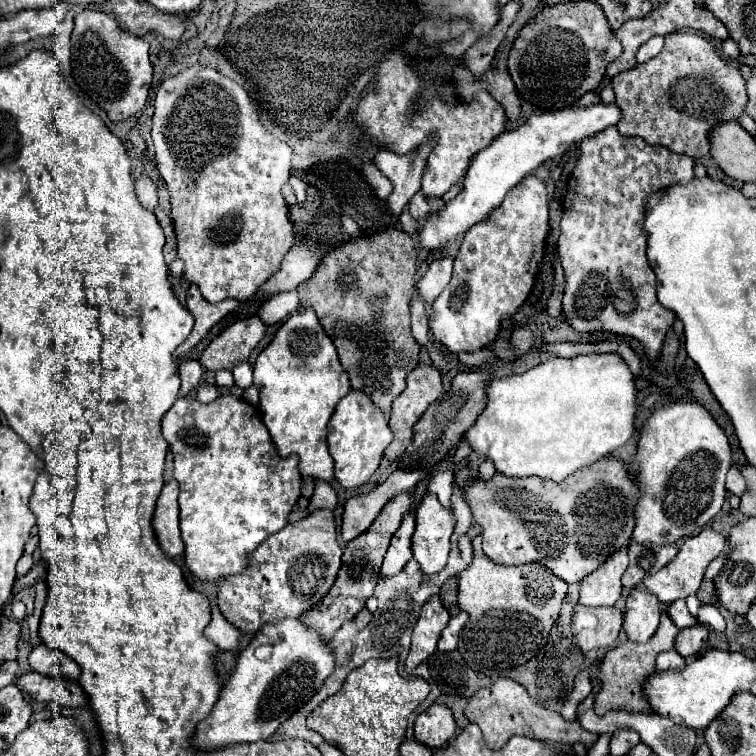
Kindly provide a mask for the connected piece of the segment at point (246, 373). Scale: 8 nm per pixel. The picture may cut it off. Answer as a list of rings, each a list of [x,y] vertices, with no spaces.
[[[248,362],[238,364],[238,366],[232,370],[232,374],[234,374],[234,382],[236,382],[238,388],[246,390],[246,388],[252,386],[252,368],[250,368]]]

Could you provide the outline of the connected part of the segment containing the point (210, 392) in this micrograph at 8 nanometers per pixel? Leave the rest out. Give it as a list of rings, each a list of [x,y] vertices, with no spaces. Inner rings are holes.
[[[202,384],[196,390],[196,398],[202,400],[204,404],[208,404],[208,402],[212,402],[212,400],[218,398],[218,388],[216,386],[208,386],[208,384]]]

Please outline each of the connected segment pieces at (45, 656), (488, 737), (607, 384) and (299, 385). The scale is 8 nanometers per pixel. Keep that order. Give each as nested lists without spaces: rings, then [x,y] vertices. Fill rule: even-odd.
[[[40,644],[38,648],[34,648],[30,652],[30,666],[34,672],[40,674],[48,674],[54,678],[70,678],[70,680],[78,680],[80,676],[80,666],[66,654],[48,648],[46,644]]]
[[[498,678],[492,686],[480,688],[470,698],[464,714],[470,722],[474,722],[482,730],[484,742],[490,750],[500,750],[512,736],[528,736],[540,742],[560,742],[560,744],[570,744],[570,746],[580,742],[586,748],[592,748],[598,740],[598,734],[582,730],[576,720],[566,722],[562,720],[558,712],[540,708],[540,704],[536,704],[528,696],[528,692],[524,692],[524,688],[520,688],[520,684],[516,684],[516,680],[510,680],[510,678]]]
[[[588,354],[588,356],[576,356],[576,358],[550,358],[546,362],[542,362],[540,366],[524,372],[524,374],[514,374],[508,378],[498,378],[492,380],[486,386],[486,408],[478,414],[474,426],[464,434],[464,440],[470,444],[472,452],[482,456],[482,458],[490,458],[496,466],[496,472],[504,474],[504,476],[512,476],[512,478],[528,478],[528,476],[538,476],[538,478],[548,478],[554,482],[562,482],[564,478],[568,478],[570,474],[574,474],[576,470],[590,466],[592,462],[608,456],[610,452],[614,452],[616,448],[620,448],[622,444],[626,444],[630,440],[630,436],[634,434],[634,412],[638,410],[636,406],[636,388],[634,388],[634,376],[630,372],[630,368],[626,366],[626,362],[618,356],[618,354]]]
[[[304,308],[296,314],[292,314],[276,332],[272,342],[258,354],[254,364],[254,386],[260,392],[260,416],[266,424],[276,448],[280,454],[298,454],[300,458],[300,472],[304,476],[330,480],[334,476],[334,460],[328,452],[326,444],[326,426],[330,416],[334,414],[336,404],[350,392],[348,374],[344,372],[336,348],[332,340],[326,336],[320,320],[316,318],[316,312],[312,308]]]

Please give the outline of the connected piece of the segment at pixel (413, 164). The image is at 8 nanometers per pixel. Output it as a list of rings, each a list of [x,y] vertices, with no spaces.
[[[430,144],[410,152],[408,156],[392,156],[392,152],[376,152],[374,164],[394,184],[394,192],[388,196],[388,214],[396,222],[408,200],[420,190],[420,176],[424,162],[430,154]]]

